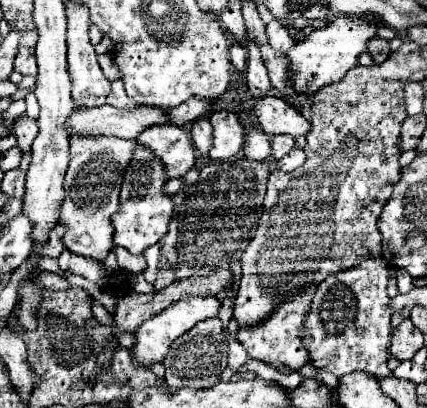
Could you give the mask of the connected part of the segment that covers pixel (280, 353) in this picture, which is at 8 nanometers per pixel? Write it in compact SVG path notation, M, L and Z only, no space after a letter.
M310 285L306 287L306 291L302 291L302 295L294 295L294 299L286 299L286 303L282 303L282 307L278 307L278 311L274 311L274 315L266 319L266 323L258 323L258 327L238 327L238 341L246 347L250 359L260 359L268 365L274 365L276 369L286 365L294 371L310 361L310 355L306 355L306 347L302 343L300 333L316 287L318 285Z

